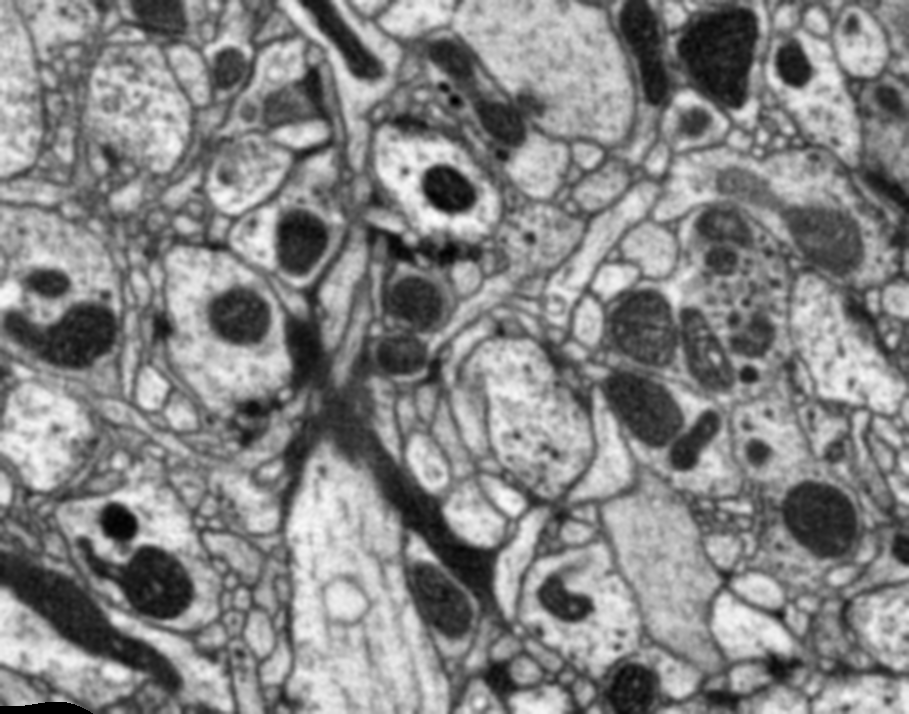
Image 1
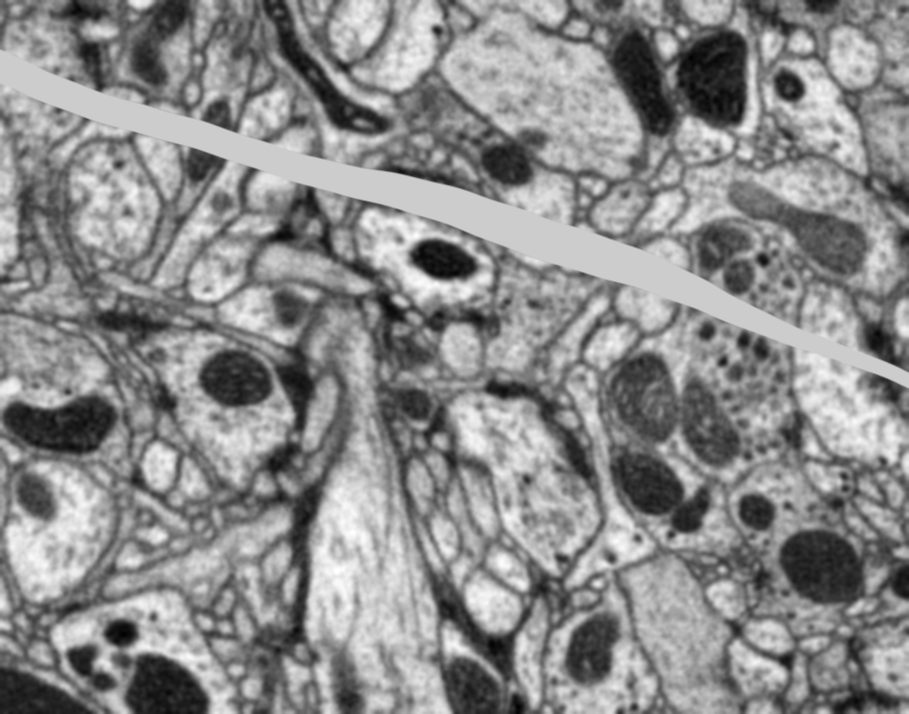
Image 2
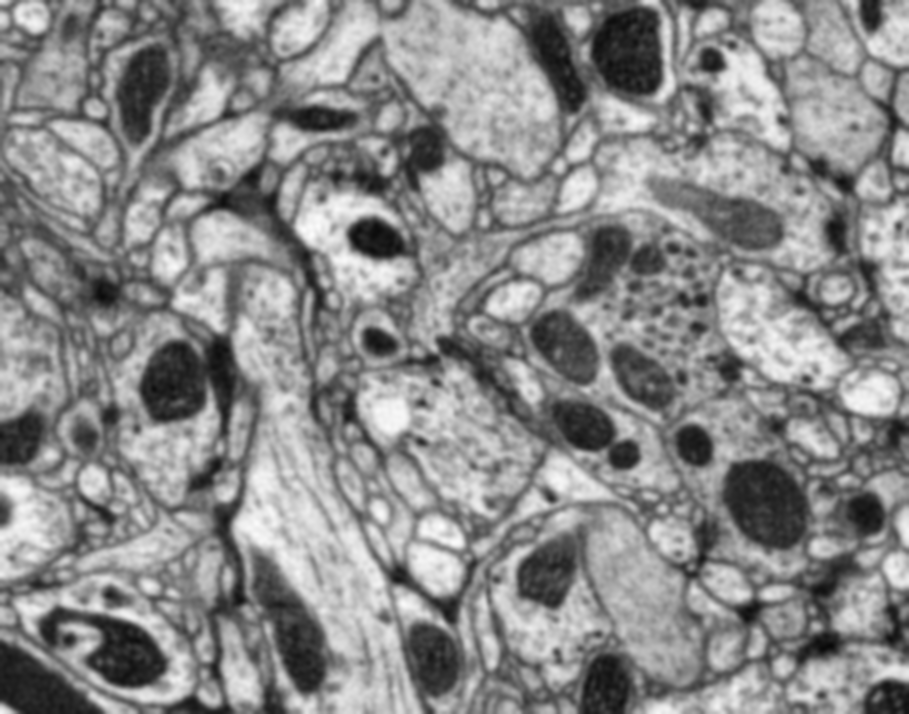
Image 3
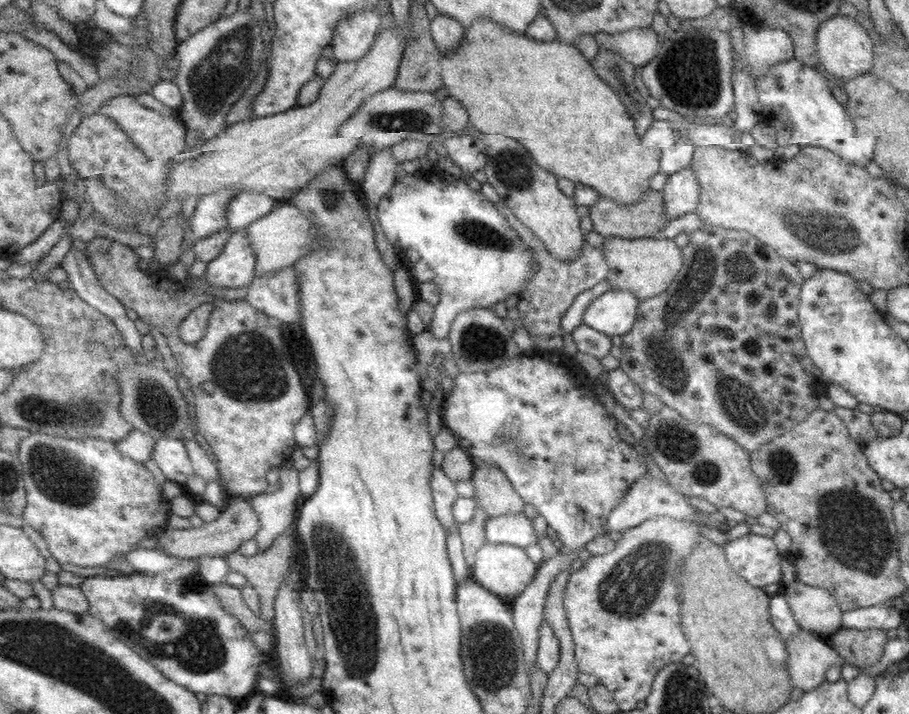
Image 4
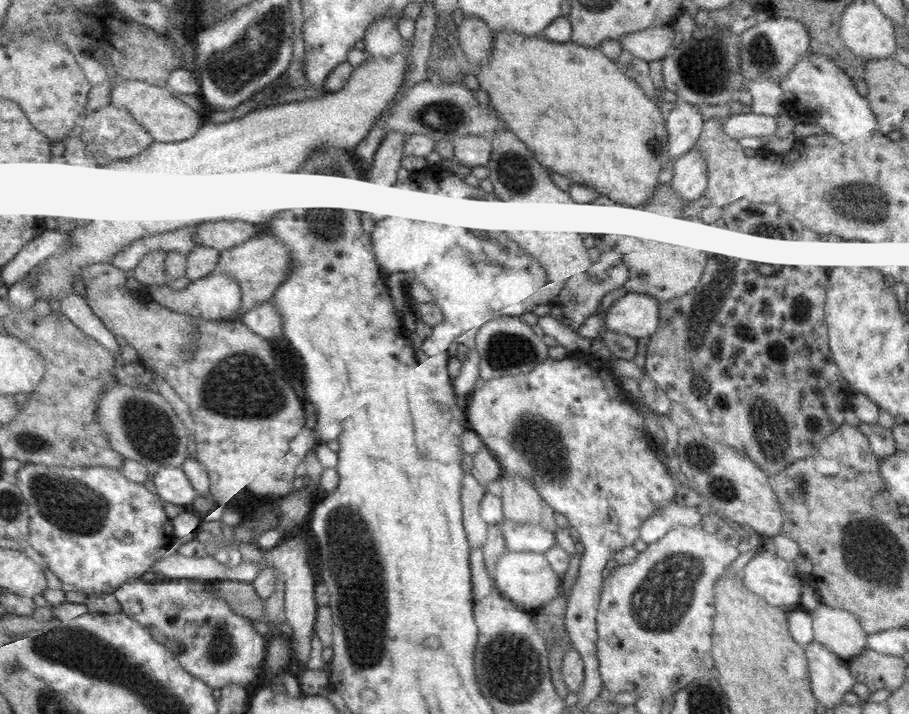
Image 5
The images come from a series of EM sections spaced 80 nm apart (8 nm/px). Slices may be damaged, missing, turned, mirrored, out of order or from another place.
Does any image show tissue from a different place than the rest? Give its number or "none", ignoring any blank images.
none

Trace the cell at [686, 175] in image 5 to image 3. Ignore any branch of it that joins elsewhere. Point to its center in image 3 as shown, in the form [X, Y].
[576, 190]

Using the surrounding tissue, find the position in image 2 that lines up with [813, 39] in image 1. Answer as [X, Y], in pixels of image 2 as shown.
[802, 57]

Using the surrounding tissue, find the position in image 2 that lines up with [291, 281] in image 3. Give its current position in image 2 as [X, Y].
[359, 297]

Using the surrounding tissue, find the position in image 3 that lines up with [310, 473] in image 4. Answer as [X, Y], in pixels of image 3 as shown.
[227, 485]

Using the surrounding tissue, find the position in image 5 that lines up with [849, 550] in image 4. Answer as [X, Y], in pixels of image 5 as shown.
[868, 572]

